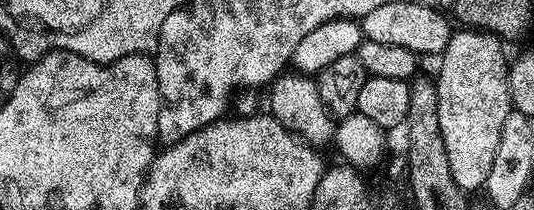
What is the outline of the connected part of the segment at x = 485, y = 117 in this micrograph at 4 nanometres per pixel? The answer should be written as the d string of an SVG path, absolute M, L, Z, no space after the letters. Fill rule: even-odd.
M463 27L451 35L448 46L440 54L442 65L436 71L436 83L438 85L438 113L440 114L440 134L444 134L444 150L448 150L448 166L452 170L452 178L456 178L456 186L460 186L463 192L473 194L474 191L485 189L488 182L488 173L492 170L492 162L496 158L496 145L500 142L500 130L504 126L504 118L512 111L510 102L510 70L508 67L508 55L502 47L503 41L493 32L486 32L474 27Z

